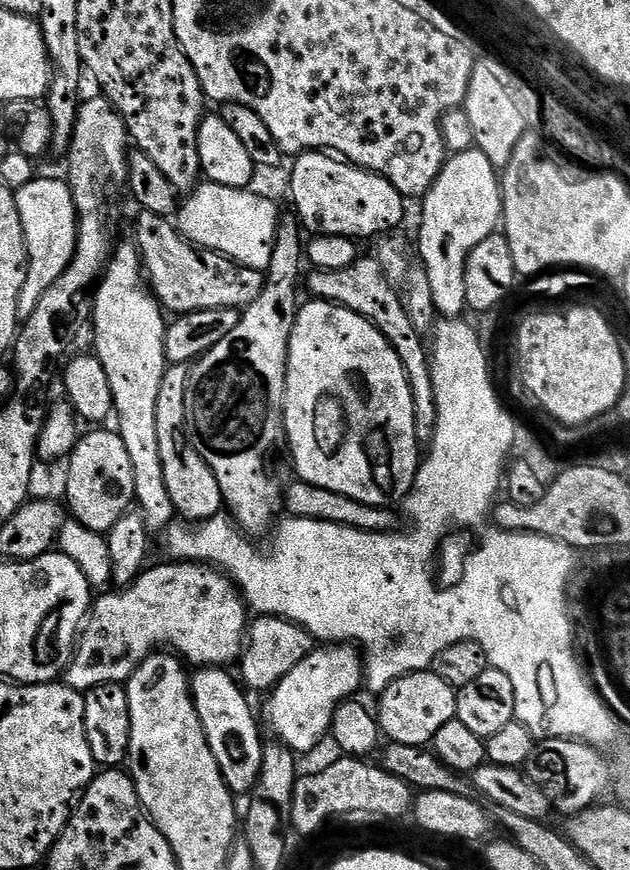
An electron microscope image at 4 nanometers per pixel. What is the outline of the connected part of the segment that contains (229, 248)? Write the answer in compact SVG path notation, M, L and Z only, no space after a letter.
M201 182L181 203L174 223L181 236L193 244L211 251L231 256L237 264L266 270L276 245L276 227L281 213L278 204L249 192L248 188L218 186Z

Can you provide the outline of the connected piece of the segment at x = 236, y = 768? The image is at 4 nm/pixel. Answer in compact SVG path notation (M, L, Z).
M201 667L197 672L200 673L197 676L195 673L190 680L192 701L196 703L198 718L202 722L202 730L206 734L206 742L222 770L222 778L233 794L251 793L252 789L256 787L257 778L260 777L262 754L265 746L265 741L260 740L260 728L256 725L256 716L252 713L252 704L244 697L246 695L245 689L238 683L237 677L233 673L233 677L228 673L231 671L224 668Z

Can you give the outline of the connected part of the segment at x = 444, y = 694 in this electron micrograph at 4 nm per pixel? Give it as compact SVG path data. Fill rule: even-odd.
M435 670L412 672L394 681L386 690L379 693L380 712L378 723L380 731L391 743L418 746L431 745L434 734L456 718L457 689L451 688Z

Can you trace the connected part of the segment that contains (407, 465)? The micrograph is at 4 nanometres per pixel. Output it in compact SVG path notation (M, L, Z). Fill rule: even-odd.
M313 299L299 309L296 314L296 325L288 347L288 377L286 378L286 394L284 395L284 429L288 435L288 451L295 475L314 486L322 486L322 490L334 490L334 494L346 494L346 498L354 498L363 504L392 508L407 497L412 483L416 481L416 472L422 463L422 445L416 440L416 419L414 418L414 398L410 394L410 382L404 373L398 354L390 346L390 342L364 316L342 308L339 304L330 304L326 300Z

